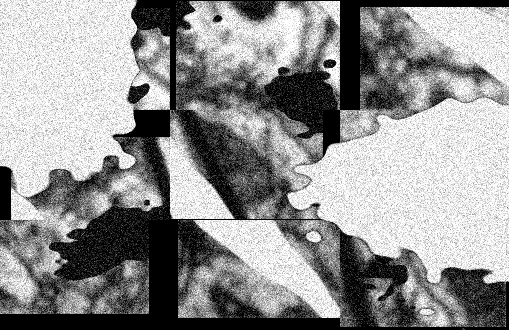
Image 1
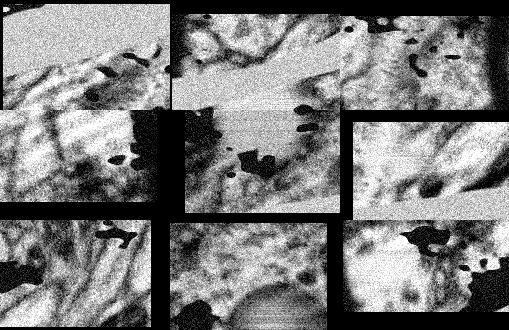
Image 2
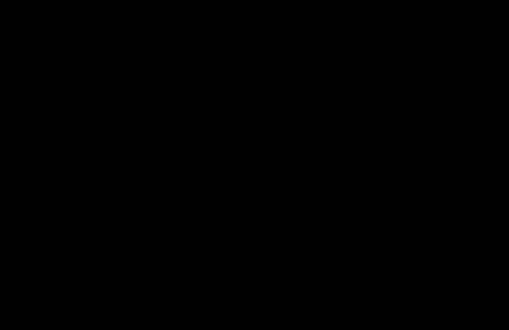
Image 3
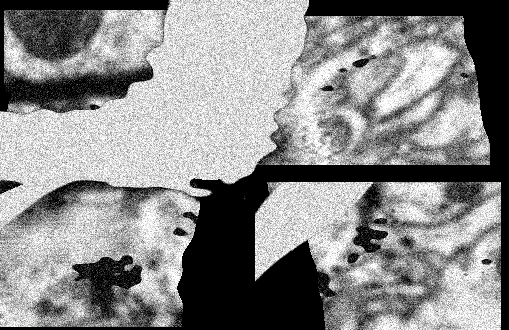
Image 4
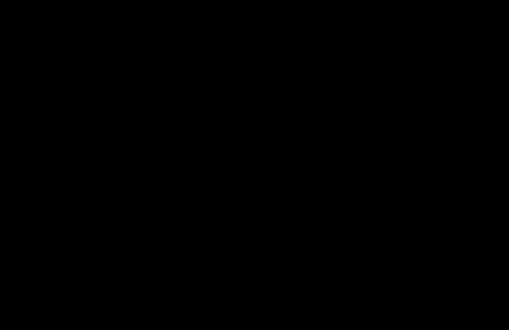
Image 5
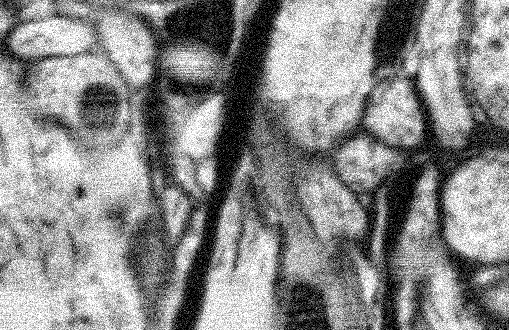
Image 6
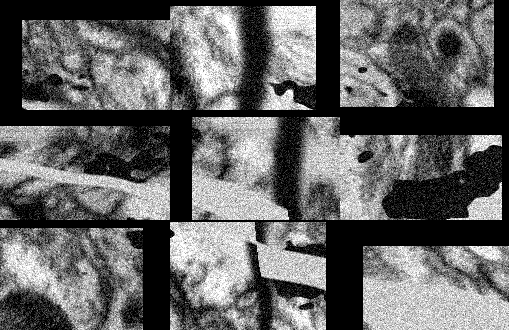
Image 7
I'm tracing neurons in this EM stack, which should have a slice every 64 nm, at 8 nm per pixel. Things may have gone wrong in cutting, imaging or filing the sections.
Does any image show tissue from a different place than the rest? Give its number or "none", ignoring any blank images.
6

